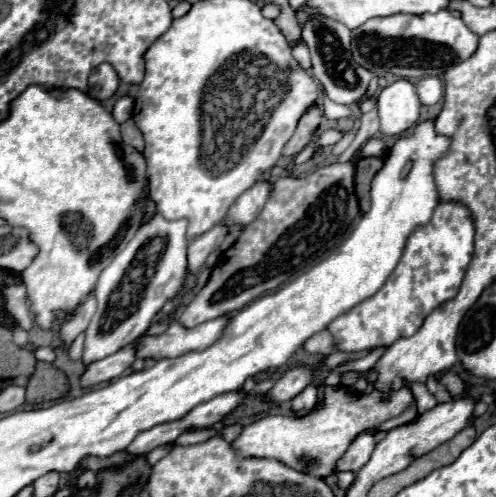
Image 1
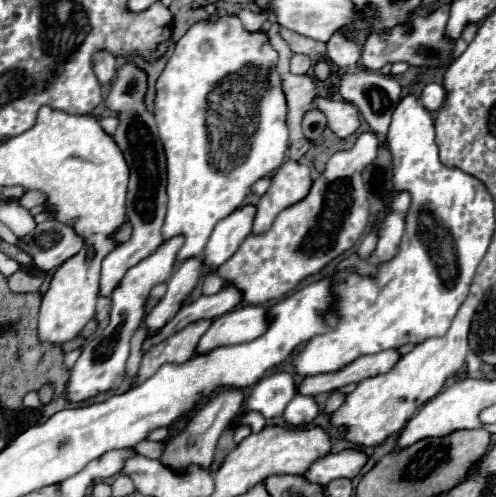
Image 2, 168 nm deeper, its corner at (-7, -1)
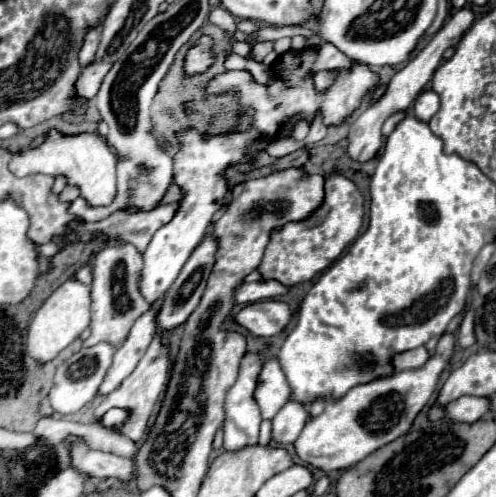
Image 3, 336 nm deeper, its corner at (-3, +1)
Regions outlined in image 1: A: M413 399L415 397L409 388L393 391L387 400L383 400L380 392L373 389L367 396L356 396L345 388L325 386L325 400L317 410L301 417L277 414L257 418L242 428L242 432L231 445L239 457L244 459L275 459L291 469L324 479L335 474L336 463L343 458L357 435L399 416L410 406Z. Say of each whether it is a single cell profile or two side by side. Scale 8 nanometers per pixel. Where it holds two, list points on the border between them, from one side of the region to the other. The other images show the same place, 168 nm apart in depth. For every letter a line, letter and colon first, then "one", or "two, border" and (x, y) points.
A: one

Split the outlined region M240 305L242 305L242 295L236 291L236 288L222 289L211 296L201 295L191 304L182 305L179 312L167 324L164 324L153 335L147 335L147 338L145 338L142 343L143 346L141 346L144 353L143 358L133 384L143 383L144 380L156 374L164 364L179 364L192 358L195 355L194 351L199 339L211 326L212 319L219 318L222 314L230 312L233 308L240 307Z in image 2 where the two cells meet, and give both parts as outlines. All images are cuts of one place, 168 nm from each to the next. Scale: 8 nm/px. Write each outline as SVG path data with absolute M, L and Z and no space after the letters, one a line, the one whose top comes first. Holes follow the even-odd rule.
M236 288L222 289L211 296L201 295L191 304L182 305L179 312L153 335L147 335L141 350L143 353L149 352L151 348L158 346L189 324L202 319L219 318L240 305L242 305L242 295L236 291Z
M212 319L197 320L158 346L154 346L149 352L145 352L133 384L143 383L144 380L156 374L164 364L179 364L192 358L199 339L208 330L211 323Z

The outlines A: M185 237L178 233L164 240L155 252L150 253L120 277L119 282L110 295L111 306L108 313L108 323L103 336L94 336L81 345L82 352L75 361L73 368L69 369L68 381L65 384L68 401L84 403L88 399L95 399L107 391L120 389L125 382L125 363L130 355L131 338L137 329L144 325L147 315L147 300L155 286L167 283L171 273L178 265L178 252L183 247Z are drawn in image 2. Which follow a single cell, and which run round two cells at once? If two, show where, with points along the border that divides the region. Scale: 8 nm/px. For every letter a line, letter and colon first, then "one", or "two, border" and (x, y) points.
A: one

